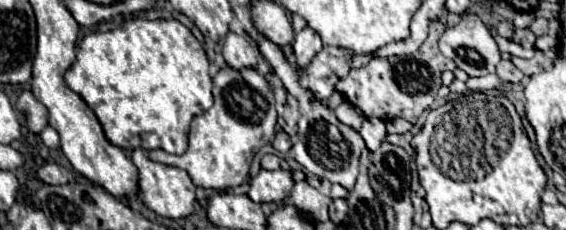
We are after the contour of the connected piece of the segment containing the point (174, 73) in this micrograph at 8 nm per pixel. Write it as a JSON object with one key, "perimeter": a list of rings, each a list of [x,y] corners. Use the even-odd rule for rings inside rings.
{"perimeter":[[[128,19],[118,29],[86,35],[64,79],[94,111],[106,139],[124,151],[140,147],[182,155],[192,117],[208,111],[214,101],[208,57],[190,29],[174,19]]]}

